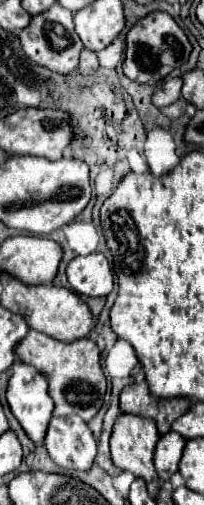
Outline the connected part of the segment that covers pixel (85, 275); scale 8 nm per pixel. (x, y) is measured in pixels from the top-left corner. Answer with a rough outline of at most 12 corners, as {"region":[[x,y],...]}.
{"region":[[104,254],[76,256],[68,282],[80,296],[108,296],[112,272]]}

